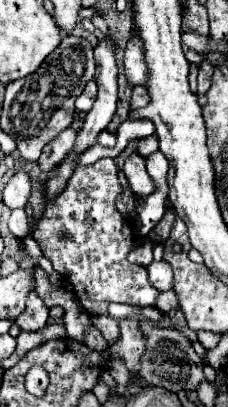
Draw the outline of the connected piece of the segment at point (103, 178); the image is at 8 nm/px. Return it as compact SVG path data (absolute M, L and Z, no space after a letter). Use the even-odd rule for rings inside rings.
M104 158L92 166L78 166L76 174L68 180L68 188L56 200L46 204L34 230L34 238L44 256L52 262L54 270L72 284L80 306L92 316L106 314L108 306L114 302L152 306L158 292L172 290L172 268L168 268L164 260L152 262L148 272L144 266L126 260L126 254L136 246L138 236L134 226L114 206L116 196L120 194L116 170L118 166L112 158ZM62 230L64 238L60 236Z

